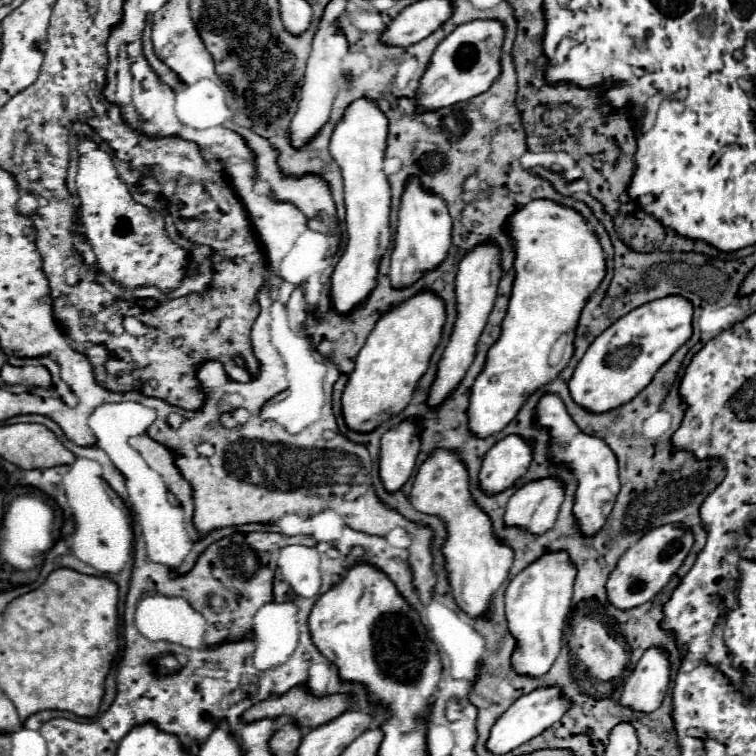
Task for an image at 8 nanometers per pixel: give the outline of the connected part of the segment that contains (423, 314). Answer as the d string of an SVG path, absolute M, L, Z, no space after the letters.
M421 291L385 311L363 349L357 355L355 371L351 373L341 397L343 417L351 429L371 431L387 417L401 413L429 367L429 359L441 341L447 321L445 303L433 291Z

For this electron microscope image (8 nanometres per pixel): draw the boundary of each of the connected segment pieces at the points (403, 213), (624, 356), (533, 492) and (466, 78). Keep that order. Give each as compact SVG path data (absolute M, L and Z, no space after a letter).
M411 175L401 195L395 249L391 255L389 277L393 287L407 287L415 283L427 269L437 267L447 257L447 251L451 247L451 225L453 221L447 211L447 205L443 203L443 197L435 195L433 191L427 191L423 183L419 183L419 177Z
M667 295L637 307L605 329L579 361L569 391L575 403L603 413L631 401L671 355L693 335L693 303L683 295Z
M557 477L533 479L519 487L507 503L505 523L519 525L531 533L547 531L565 499L565 487Z
M475 19L459 25L445 37L433 53L431 65L419 85L419 111L435 111L457 101L467 101L481 95L501 75L501 47L505 39L505 25L499 19Z

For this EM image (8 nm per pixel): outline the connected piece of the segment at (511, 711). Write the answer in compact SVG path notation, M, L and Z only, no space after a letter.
M549 685L549 687L541 687L541 689L533 689L531 693L519 697L499 719L497 723L493 725L491 729L491 737L487 741L487 747L493 751L493 753L509 753L513 751L515 747L523 745L525 741L533 739L535 735L543 733L547 727L551 727L555 721L559 721L567 707L571 705L571 701L567 701L563 697L563 691L557 687L557 685Z

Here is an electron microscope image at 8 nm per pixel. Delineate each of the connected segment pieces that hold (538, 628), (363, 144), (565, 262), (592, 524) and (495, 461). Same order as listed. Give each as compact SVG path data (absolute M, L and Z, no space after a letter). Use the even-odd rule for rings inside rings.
M545 551L535 563L527 565L515 579L511 579L505 593L505 609L509 631L519 641L519 649L513 653L511 663L517 673L539 677L549 671L561 649L561 635L567 613L571 611L573 583L577 567L567 551Z
M359 97L351 101L341 117L341 121L335 125L329 153L335 159L335 163L343 171L345 179L345 207L347 207L347 247L341 255L333 279L331 279L331 299L333 305L341 313L349 313L357 303L363 303L371 289L375 287L377 277L377 265L383 257L391 231L389 231L389 181L383 171L383 159L387 149L387 117L379 107L375 107L373 99Z
M535 199L517 211L509 219L511 237L517 245L517 259L515 259L515 281L513 293L509 299L509 311L503 319L503 331L499 341L489 349L487 363L481 375L475 379L471 389L471 405L469 405L469 429L477 437L489 437L499 433L521 409L531 393L547 385L549 381L557 379L559 373L569 365L571 355L575 351L575 331L577 321L581 317L581 309L585 307L587 299L595 293L607 273L607 261L603 247L589 229L587 219L573 207L561 205L551 199ZM557 353L557 365L551 365L551 355Z
M551 393L541 397L541 401L537 405L537 421L539 421L539 425L547 427L551 437L553 437L551 455L559 463L569 465L575 471L575 475L577 475L579 487L577 487L577 499L575 499L575 505L573 505L573 513L579 519L581 531L585 535L597 533L603 527L607 515L611 513L615 497L619 493L617 459L615 459L613 451L601 439L581 433L577 429L577 425L573 423L573 419L569 417L569 413L565 411L563 401L559 397L551 395Z
M507 435L497 441L485 455L479 473L481 487L487 493L501 493L525 475L533 459L535 443L519 435Z

